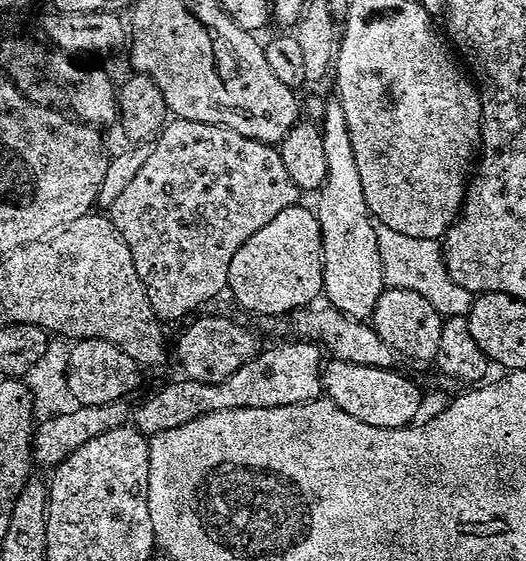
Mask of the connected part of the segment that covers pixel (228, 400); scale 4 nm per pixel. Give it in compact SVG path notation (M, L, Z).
M289 340L286 345L259 352L243 368L220 385L201 381L179 379L172 381L148 407L131 416L131 424L139 433L151 439L178 429L191 421L198 421L211 413L227 409L269 409L290 407L307 401L315 401L322 393L322 350L311 341Z

